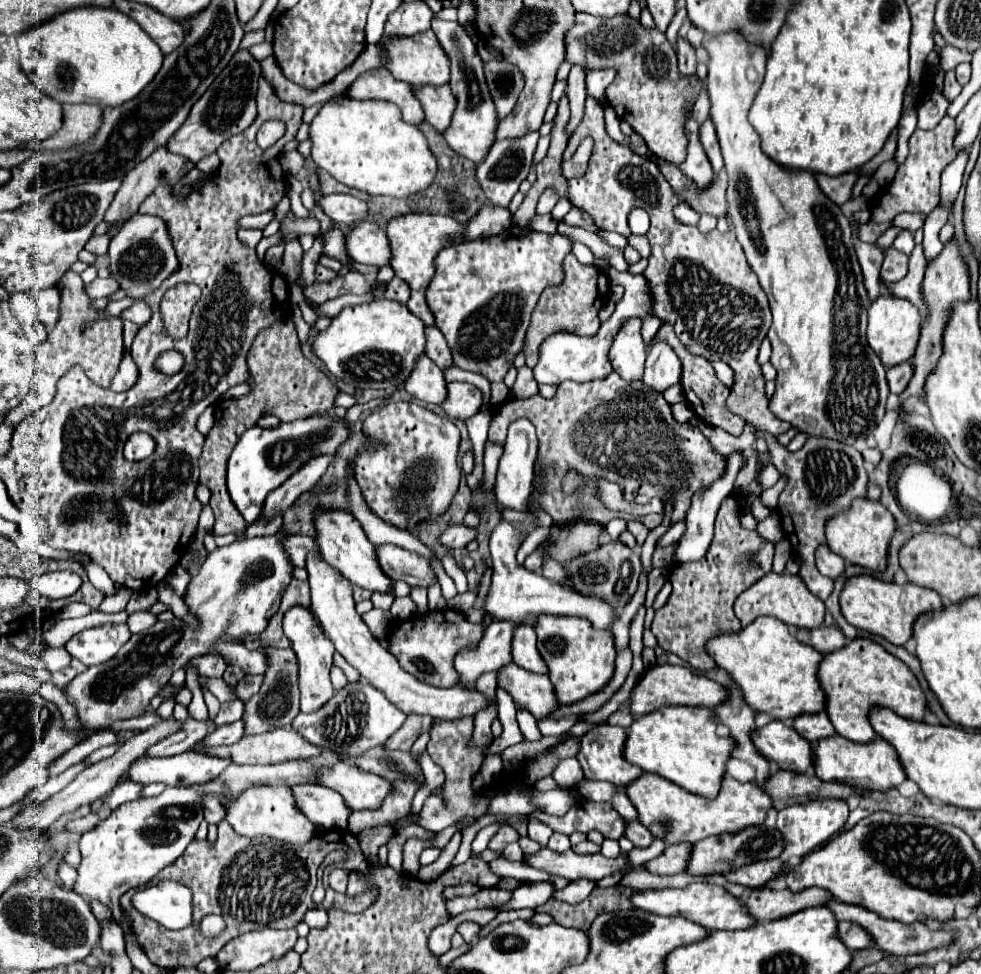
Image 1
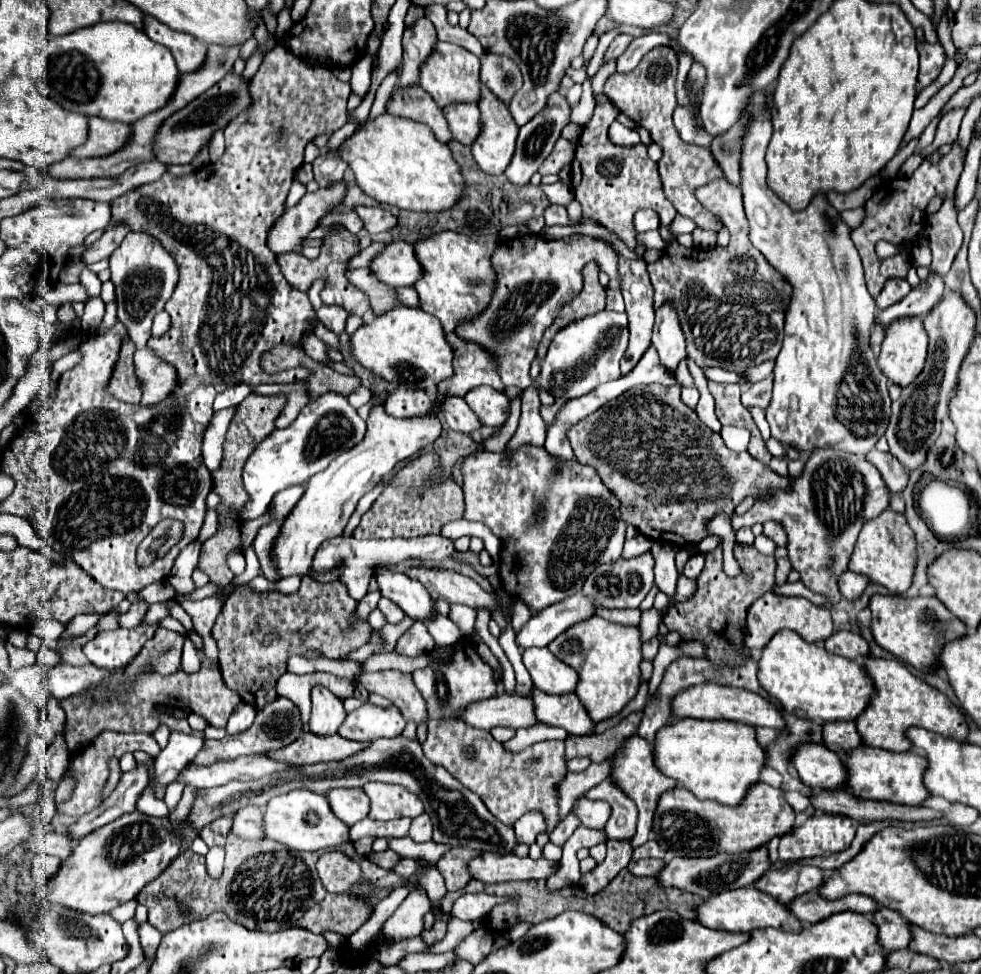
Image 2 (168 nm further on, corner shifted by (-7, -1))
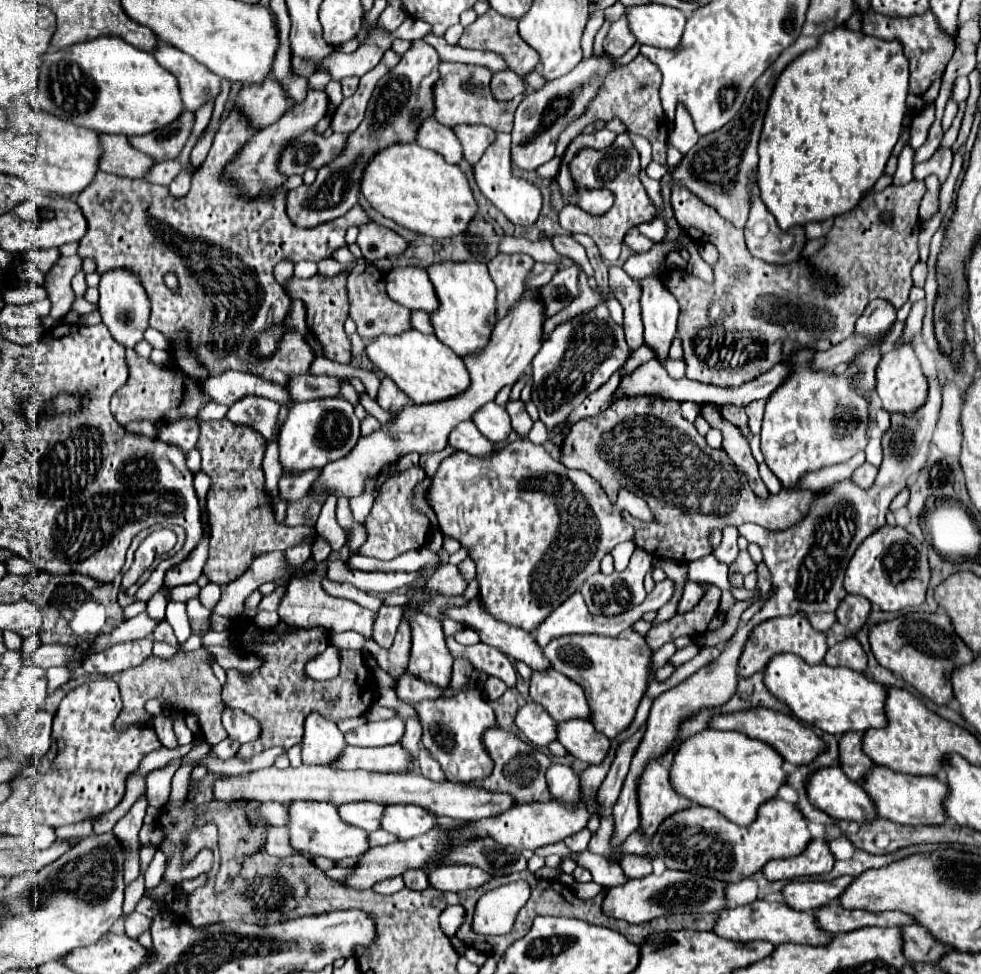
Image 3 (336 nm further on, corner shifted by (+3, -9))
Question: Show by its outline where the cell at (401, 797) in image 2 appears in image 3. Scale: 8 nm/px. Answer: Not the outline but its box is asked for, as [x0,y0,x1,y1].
[381,804,435,840]

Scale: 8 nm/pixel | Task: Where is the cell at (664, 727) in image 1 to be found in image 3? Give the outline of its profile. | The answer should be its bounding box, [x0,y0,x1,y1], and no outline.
[671,730,787,826]

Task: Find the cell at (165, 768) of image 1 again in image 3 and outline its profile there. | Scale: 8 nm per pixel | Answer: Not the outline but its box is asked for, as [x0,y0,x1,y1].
[213,766,513,820]

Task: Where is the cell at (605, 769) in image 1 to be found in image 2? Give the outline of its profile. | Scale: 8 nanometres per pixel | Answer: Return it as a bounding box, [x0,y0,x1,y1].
[611,736,677,848]

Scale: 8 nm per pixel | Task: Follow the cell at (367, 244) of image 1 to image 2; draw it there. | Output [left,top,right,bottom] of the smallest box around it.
[371,242,423,288]

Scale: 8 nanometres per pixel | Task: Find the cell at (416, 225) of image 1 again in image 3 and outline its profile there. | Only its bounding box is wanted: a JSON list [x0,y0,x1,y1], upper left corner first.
[427,262,495,356]

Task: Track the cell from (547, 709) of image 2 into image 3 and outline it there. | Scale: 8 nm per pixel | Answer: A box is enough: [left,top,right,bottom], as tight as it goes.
[557,718,609,764]

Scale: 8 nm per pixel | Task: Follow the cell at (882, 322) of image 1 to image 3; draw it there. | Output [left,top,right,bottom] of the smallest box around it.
[877,346,927,414]

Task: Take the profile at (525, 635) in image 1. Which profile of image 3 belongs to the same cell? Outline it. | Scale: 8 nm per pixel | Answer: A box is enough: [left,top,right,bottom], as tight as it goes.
[529,670,589,722]

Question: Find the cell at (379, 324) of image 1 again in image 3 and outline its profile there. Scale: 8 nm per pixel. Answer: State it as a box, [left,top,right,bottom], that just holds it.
[365,328,469,404]

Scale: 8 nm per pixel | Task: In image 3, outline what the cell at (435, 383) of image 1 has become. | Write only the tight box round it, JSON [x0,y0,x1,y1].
[449,422,493,456]

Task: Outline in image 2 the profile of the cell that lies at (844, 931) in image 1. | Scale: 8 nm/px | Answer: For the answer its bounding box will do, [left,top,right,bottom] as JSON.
[875,908,913,952]

